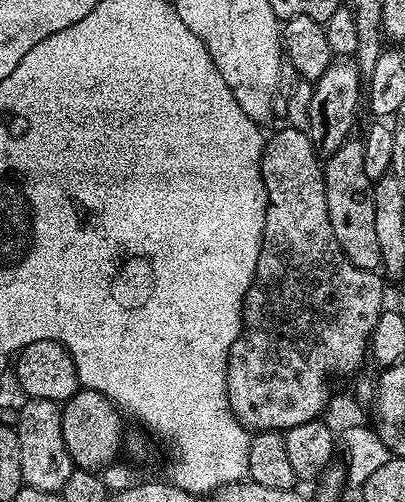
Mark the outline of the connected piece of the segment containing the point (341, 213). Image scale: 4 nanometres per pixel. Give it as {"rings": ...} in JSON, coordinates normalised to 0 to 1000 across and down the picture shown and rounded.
{"rings":[[[864,275],[798,321],[805,418],[815,418],[815,450],[825,450],[825,474],[835,474],[835,490],[844,490],[854,514],[874,530],[928,538],[941,532],[943,496],[923,450],[923,363],[904,355],[896,305],[896,277]]]}

